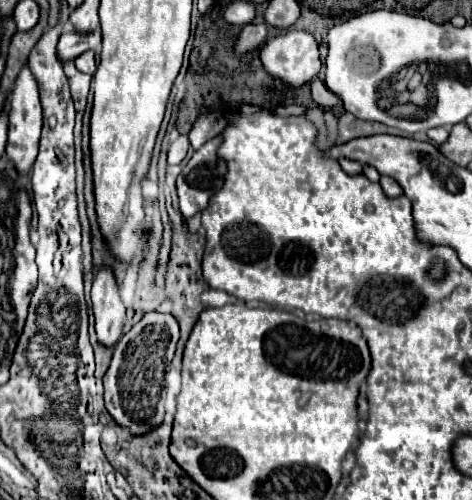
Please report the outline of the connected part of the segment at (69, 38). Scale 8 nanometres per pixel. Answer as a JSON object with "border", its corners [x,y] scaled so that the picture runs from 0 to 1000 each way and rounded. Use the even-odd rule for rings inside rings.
{"border":[[[206,56],[201,66],[159,66],[159,62],[138,62],[125,74],[121,86],[121,110],[129,110],[129,126],[155,122],[180,102],[210,104],[214,98],[216,68]]]}

